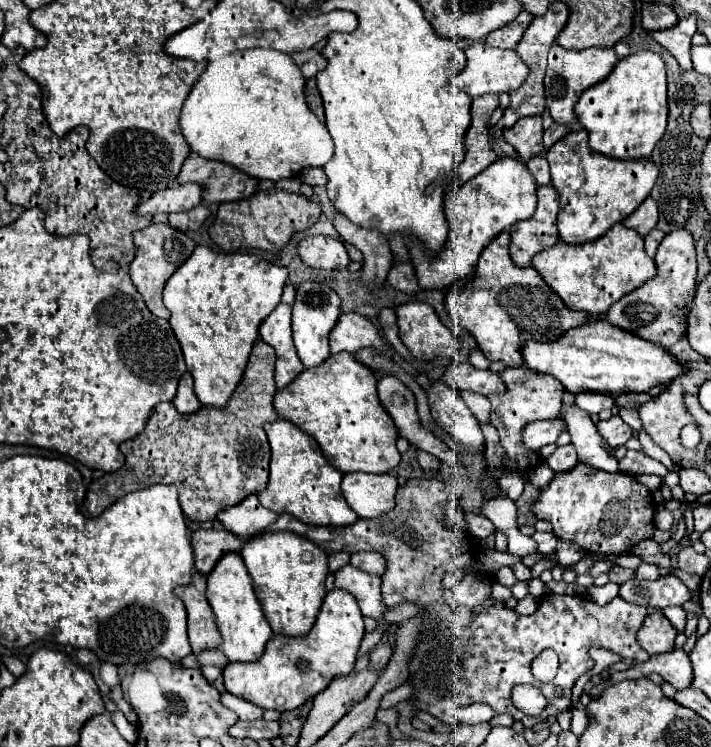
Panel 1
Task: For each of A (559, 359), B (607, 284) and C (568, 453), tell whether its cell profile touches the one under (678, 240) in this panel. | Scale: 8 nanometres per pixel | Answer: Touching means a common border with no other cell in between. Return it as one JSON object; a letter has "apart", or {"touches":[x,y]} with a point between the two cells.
{"A":{"touches":[634,334]},"B":{"touches":[635,289]},"C":"apart"}

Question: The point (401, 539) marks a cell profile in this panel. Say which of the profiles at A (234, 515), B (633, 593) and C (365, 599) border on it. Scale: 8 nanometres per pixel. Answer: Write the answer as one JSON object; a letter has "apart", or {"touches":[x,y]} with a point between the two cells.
{"A":{"touches":[272,522]},"B":{"touches":[631,602]},"C":{"touches":[381,595]}}

